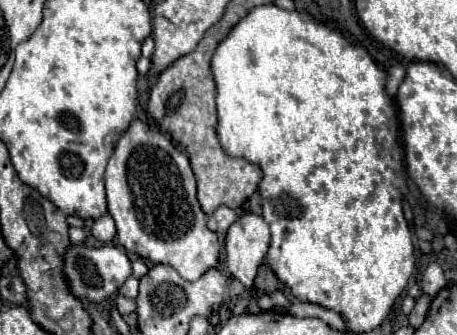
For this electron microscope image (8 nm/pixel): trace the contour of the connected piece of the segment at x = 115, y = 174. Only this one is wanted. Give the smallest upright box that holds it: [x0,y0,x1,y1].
[106,120,220,280]

